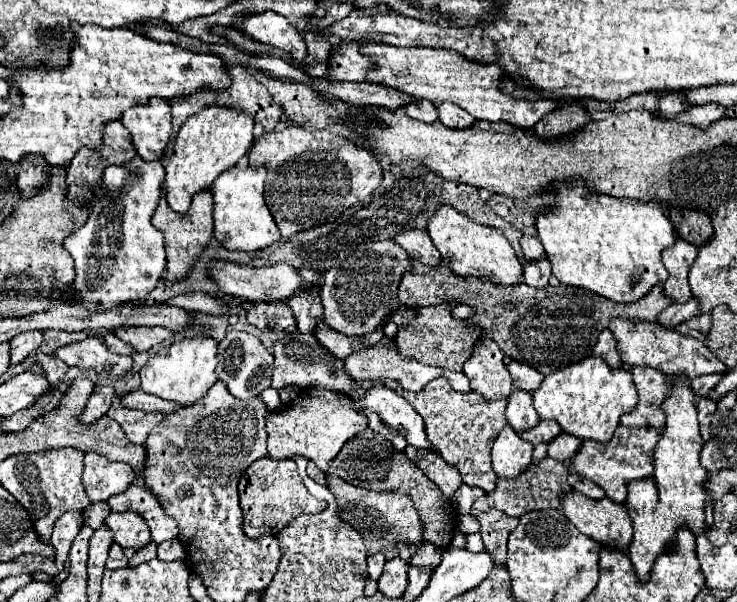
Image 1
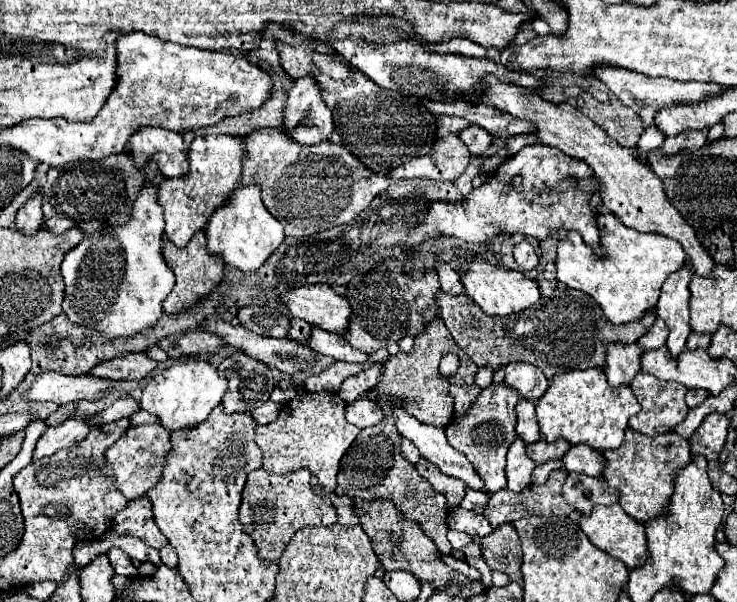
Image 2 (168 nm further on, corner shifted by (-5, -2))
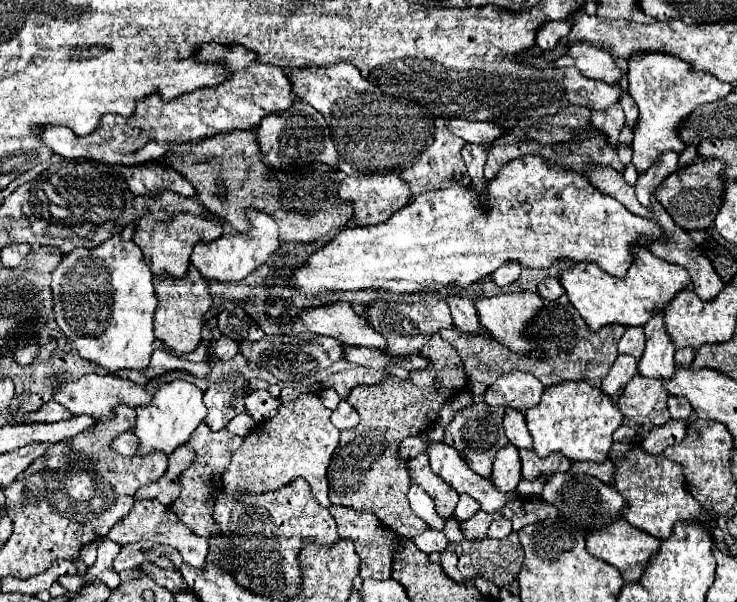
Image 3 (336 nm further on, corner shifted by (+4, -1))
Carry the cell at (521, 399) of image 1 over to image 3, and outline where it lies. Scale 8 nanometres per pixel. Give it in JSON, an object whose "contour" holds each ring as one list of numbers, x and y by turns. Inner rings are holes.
{"contour":[[512,408,506,410,506,414,504,414,504,432,506,432,506,438,510,440,510,444,516,446,518,450,532,448,532,438,530,438,530,432,526,428,524,414,512,412]]}

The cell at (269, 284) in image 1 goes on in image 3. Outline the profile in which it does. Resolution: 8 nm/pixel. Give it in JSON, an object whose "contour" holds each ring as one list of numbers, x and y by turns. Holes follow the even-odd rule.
{"contour":[[346,302,306,310,304,324,308,330,322,336,332,336,344,346,368,346,382,350,386,348,386,338,370,328,370,324,360,318]]}

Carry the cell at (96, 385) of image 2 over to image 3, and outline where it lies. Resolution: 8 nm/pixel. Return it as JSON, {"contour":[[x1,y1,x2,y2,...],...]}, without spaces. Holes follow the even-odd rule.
{"contour":[[88,374,88,376,82,376,80,380,76,380,76,382,62,384,60,392,54,396,54,400,58,404,66,406,74,414,88,414,96,420,110,420,110,418,114,418,114,408,118,404,126,404,126,406,132,406,132,408,148,406,150,400,152,400,152,394,148,390,144,390,142,386,138,386,138,384,134,384,126,378,120,378,120,376]]}

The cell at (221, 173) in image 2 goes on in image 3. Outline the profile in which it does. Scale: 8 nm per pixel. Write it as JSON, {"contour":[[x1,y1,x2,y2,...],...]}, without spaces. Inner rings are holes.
{"contour":[[142,216,142,220,136,224,136,232,132,240,140,246,146,258,146,264,150,266,156,278,172,276,174,280,180,280,188,272,192,248,200,242,212,242,220,238,222,232,224,232,222,224,212,224,212,220,200,220,196,216,176,216,172,224,156,224,150,216]]}

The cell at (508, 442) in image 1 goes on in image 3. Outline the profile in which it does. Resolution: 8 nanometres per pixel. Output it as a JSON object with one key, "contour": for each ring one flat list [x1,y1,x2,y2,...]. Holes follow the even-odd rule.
{"contour":[[506,444,504,448,500,448,494,456,494,466,492,466,492,484,500,490,500,492,512,492,516,490,518,482,520,482,520,456,518,450,512,444]]}

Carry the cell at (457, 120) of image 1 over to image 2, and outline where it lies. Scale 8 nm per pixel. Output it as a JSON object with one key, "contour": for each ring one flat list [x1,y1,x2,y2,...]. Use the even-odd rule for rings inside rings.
{"contour":[[477,125,465,127,465,129,459,133,459,137,461,137,461,141,469,147,469,153,471,153,471,155,479,155,479,157,487,155,487,153,489,153,487,149,489,149,491,143,493,143,491,135,489,135,485,129,477,127]]}

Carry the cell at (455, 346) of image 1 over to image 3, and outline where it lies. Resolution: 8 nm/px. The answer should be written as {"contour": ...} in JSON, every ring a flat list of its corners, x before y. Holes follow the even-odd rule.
{"contour":[[440,334,428,340,422,354,432,362,424,370,414,370,410,380,388,378,378,386,354,388,350,392,348,404,356,408,360,422,356,428,340,434,340,444,328,466,328,496,332,504,374,512,382,524,388,524,402,538,414,538,430,526,410,510,406,498,410,476,406,462,398,456,400,442,434,424,440,408,468,384,458,352]]}

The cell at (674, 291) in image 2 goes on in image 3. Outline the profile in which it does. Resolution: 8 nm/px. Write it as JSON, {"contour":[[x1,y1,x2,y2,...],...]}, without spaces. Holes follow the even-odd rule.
{"contour":[[664,312,652,316,644,326,646,350,638,360,638,372,648,378,670,380,674,376,674,348,668,338,664,338]]}

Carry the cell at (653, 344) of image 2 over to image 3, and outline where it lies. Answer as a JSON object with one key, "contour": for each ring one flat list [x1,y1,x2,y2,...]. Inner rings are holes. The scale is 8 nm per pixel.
{"contour":[[628,328,618,342,618,352,630,354,638,360,644,352,644,330,642,328]]}

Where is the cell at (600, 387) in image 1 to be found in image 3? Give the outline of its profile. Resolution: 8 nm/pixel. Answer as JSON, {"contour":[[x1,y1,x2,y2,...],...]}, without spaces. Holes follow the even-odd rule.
{"contour":[[564,382,564,384,554,384,552,388,546,388,542,394,542,400,536,408,530,408,526,412,526,426,530,430,530,436,534,440,532,450,536,452,536,456,546,458,552,452,560,452,562,456,566,456,570,462,604,462,608,458,608,450,612,446,612,434,620,428,622,424,622,416,618,406,604,396,604,392,596,386,590,386,588,382]]}

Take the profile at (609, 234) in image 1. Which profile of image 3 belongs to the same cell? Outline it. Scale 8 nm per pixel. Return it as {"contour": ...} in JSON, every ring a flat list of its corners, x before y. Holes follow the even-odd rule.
{"contour":[[636,248,636,260,626,278,606,274,598,266,572,264,570,270,562,272,560,282,574,308,586,320,590,330,596,332,608,324,644,326,654,312,664,310,678,292,690,286,690,276,684,272,684,268,668,264,666,260,654,256,650,250]]}

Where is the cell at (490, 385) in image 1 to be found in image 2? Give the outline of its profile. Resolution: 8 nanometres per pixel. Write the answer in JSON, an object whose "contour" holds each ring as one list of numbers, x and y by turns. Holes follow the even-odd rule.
{"contour":[[479,367,477,375,475,375,475,385,479,385,481,389,485,389,491,381,493,381,493,369,491,367]]}

